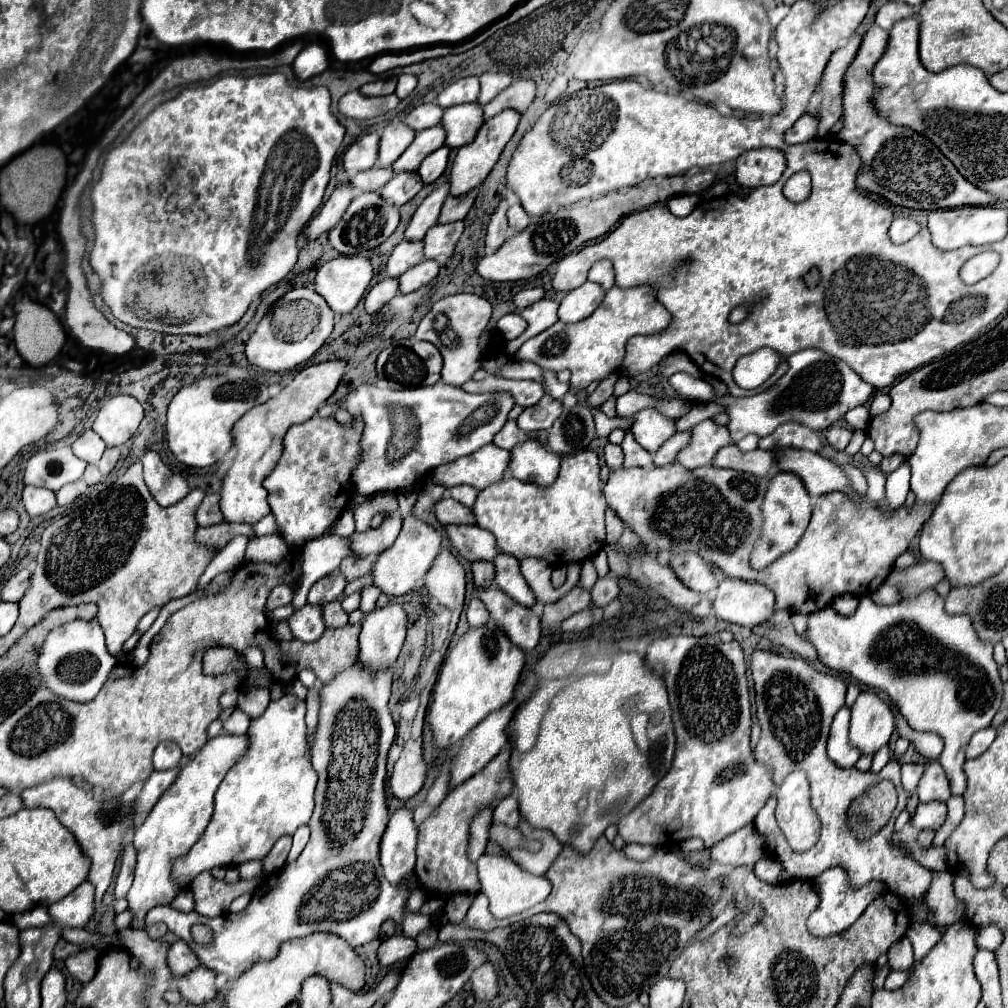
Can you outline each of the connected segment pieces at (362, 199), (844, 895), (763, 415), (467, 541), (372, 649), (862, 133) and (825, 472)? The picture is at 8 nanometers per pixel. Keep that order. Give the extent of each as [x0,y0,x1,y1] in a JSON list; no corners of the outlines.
[[328,193,400,255],[808,867,886,935],[670,349,874,443],[446,525,498,561],[360,603,406,667],[838,25,996,209],[776,449,856,497]]

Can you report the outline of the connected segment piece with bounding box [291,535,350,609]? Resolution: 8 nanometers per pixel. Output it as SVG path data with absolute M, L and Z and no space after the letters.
M324 535L320 539L304 543L300 551L302 559L302 583L300 589L296 589L292 606L295 609L302 608L307 601L308 589L322 579L324 575L332 573L338 569L340 561L350 555L348 538L334 537L334 535Z

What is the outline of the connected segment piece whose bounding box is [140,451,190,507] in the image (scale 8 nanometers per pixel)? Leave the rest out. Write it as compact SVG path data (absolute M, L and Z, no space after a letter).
M146 451L140 461L144 465L144 481L158 505L170 507L188 495L188 481L170 469L156 451Z

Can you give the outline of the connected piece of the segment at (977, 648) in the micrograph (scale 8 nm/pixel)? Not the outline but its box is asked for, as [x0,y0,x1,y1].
[806,589,1002,795]

